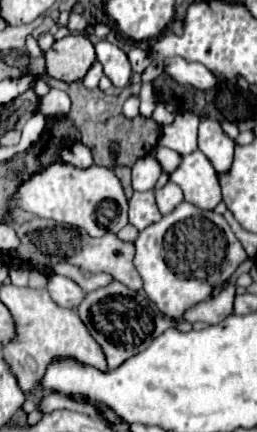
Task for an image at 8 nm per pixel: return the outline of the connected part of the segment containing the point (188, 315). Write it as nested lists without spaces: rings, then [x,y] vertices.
[[[233,280],[227,284],[219,296],[213,296],[209,300],[203,300],[201,304],[195,304],[185,312],[183,320],[187,322],[205,322],[205,324],[219,324],[229,314],[233,314],[233,298],[235,298],[235,286]]]

